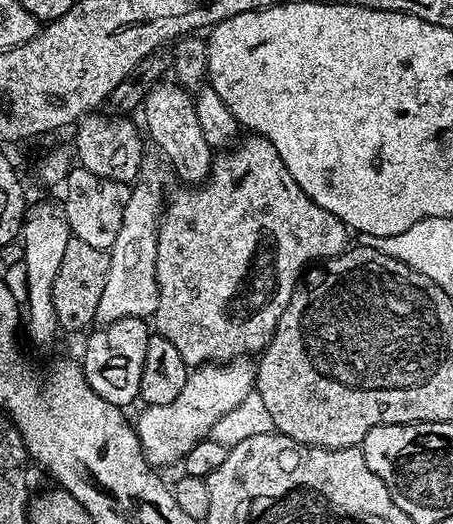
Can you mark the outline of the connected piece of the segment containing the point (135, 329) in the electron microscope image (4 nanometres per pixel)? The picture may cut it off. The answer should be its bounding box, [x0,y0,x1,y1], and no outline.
[83,317,149,409]

